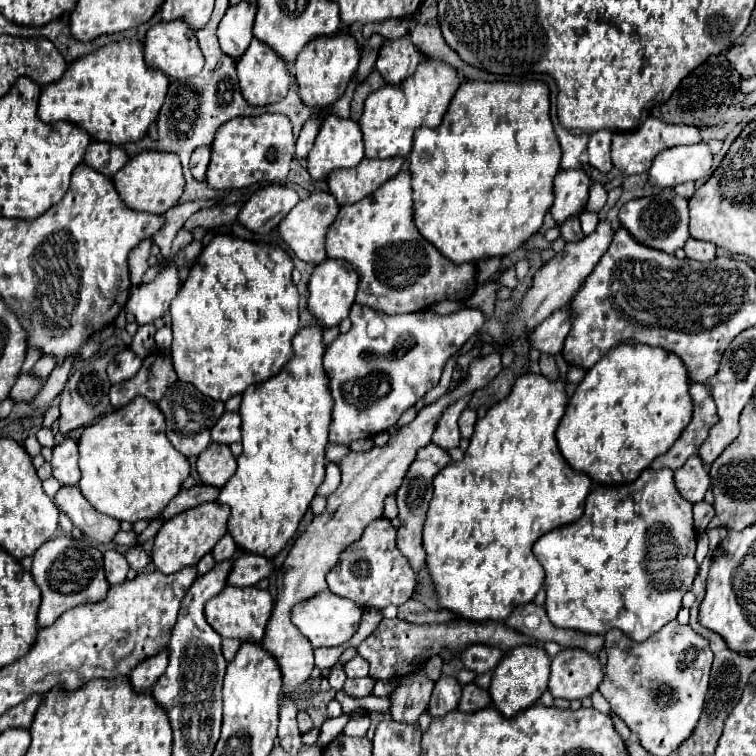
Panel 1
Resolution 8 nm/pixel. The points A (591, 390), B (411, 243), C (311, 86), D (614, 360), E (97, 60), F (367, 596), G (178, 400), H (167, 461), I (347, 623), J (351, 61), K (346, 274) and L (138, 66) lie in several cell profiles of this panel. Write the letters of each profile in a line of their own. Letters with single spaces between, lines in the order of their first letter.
A D
B
C J
E L
F
G
H
I
K

